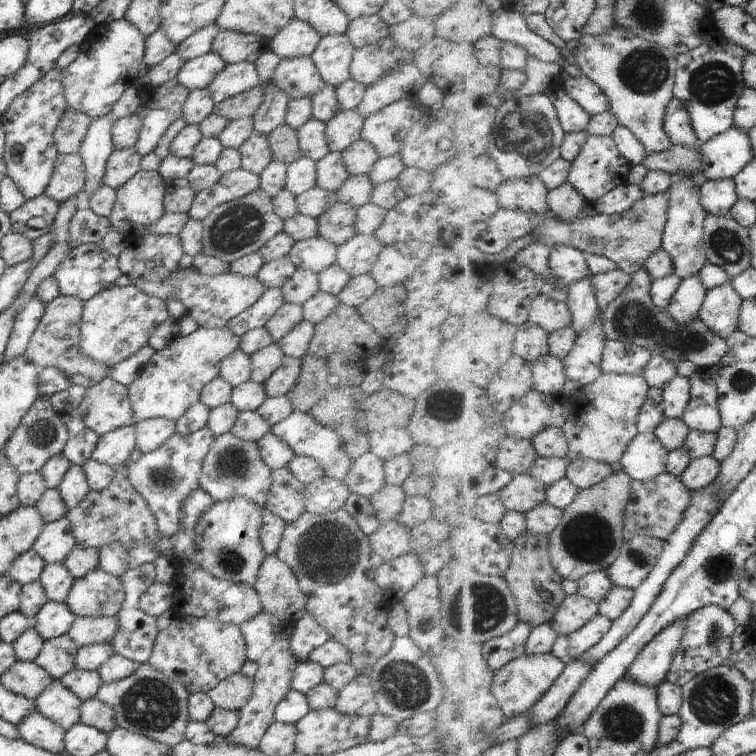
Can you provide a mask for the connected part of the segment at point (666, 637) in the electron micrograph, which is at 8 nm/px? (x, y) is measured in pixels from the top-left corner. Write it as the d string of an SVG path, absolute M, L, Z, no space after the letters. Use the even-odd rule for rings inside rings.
M686 616L656 636L640 653L634 666L630 668L629 674L642 680L644 684L650 684L652 688L660 686L666 681L677 654L680 652L684 632L686 632L690 620L692 618Z

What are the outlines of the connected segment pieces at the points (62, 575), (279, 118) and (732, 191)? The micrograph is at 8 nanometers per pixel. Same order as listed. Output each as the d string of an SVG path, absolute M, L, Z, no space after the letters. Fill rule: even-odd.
M62 563L45 564L39 578L48 601L64 603L75 578Z
M271 82L270 86L264 90L262 106L251 117L255 132L267 135L278 126L282 126L285 123L288 101L289 99L280 90L280 87L276 83Z
M735 179L703 180L701 189L702 202L708 214L716 214L716 216L726 214L728 216L741 199Z

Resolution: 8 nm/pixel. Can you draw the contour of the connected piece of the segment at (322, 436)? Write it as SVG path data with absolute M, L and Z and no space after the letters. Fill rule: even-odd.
M293 411L286 420L271 427L271 432L279 436L280 440L283 440L296 455L316 458L320 462L322 470L326 472L326 475L344 483L353 460L350 460L350 456L346 456L346 453L342 450L340 435L333 428L322 426L322 424L310 416L309 412L302 414L302 412Z

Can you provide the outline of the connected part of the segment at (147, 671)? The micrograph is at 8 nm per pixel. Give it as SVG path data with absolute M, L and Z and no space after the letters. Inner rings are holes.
M146 662L124 680L102 683L95 697L114 710L116 725L120 728L143 734L150 740L173 747L183 741L186 726L190 721L188 696L189 692L182 684L170 680Z

